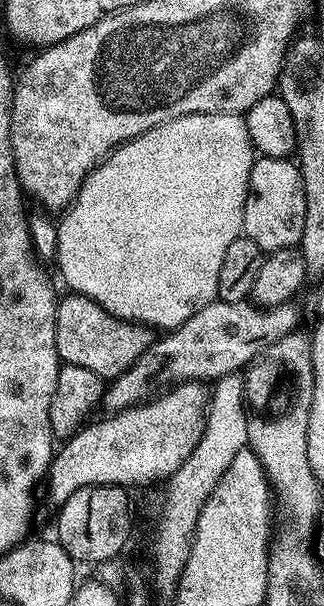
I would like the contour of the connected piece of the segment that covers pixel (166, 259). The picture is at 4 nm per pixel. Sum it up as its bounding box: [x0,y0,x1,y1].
[54,114,254,332]

